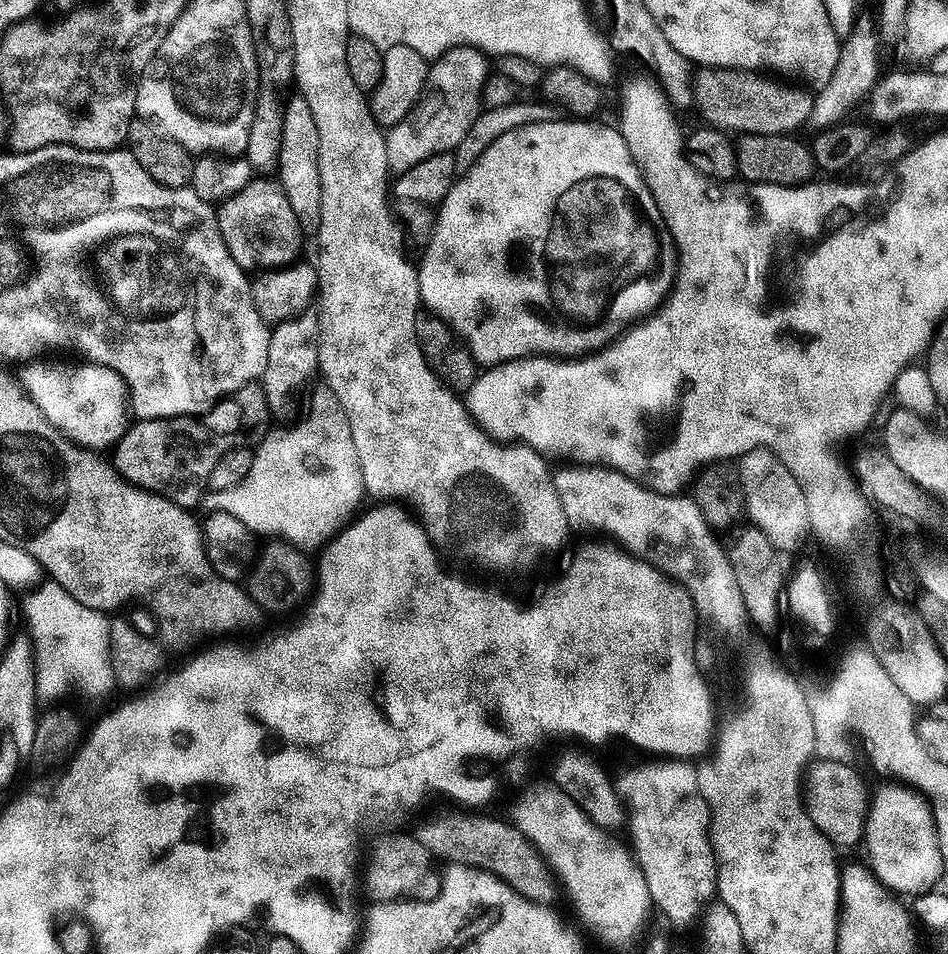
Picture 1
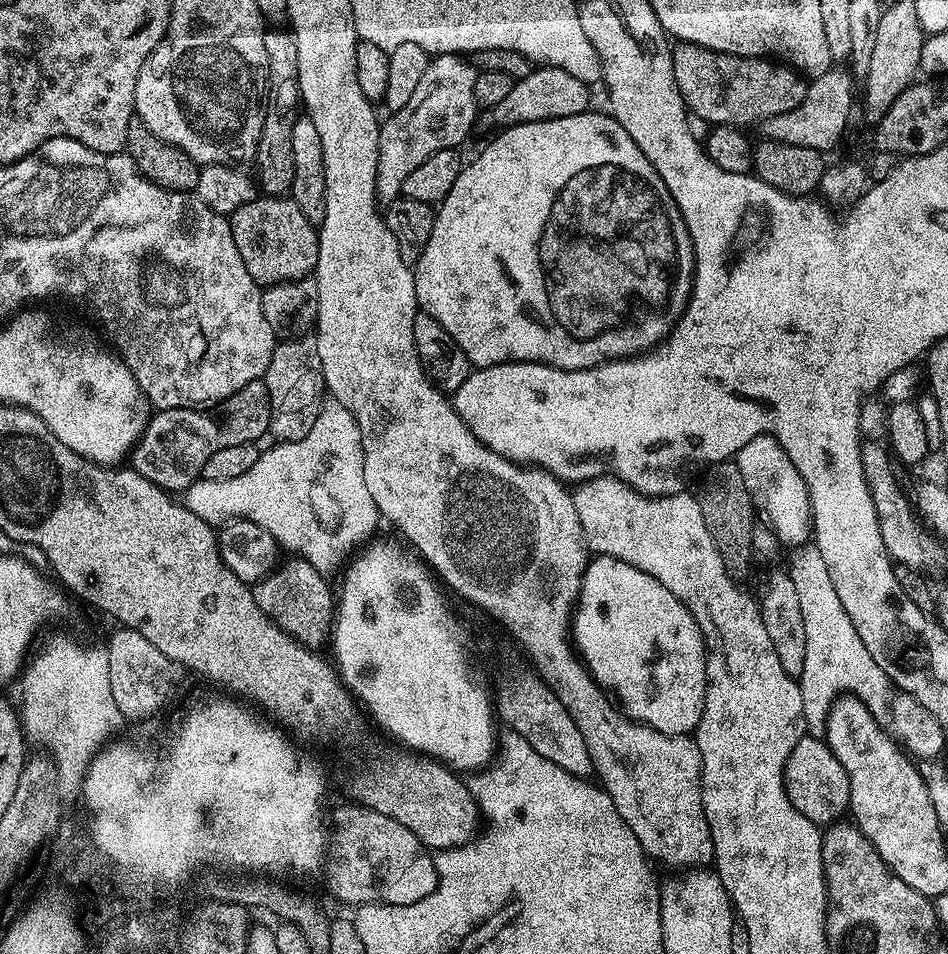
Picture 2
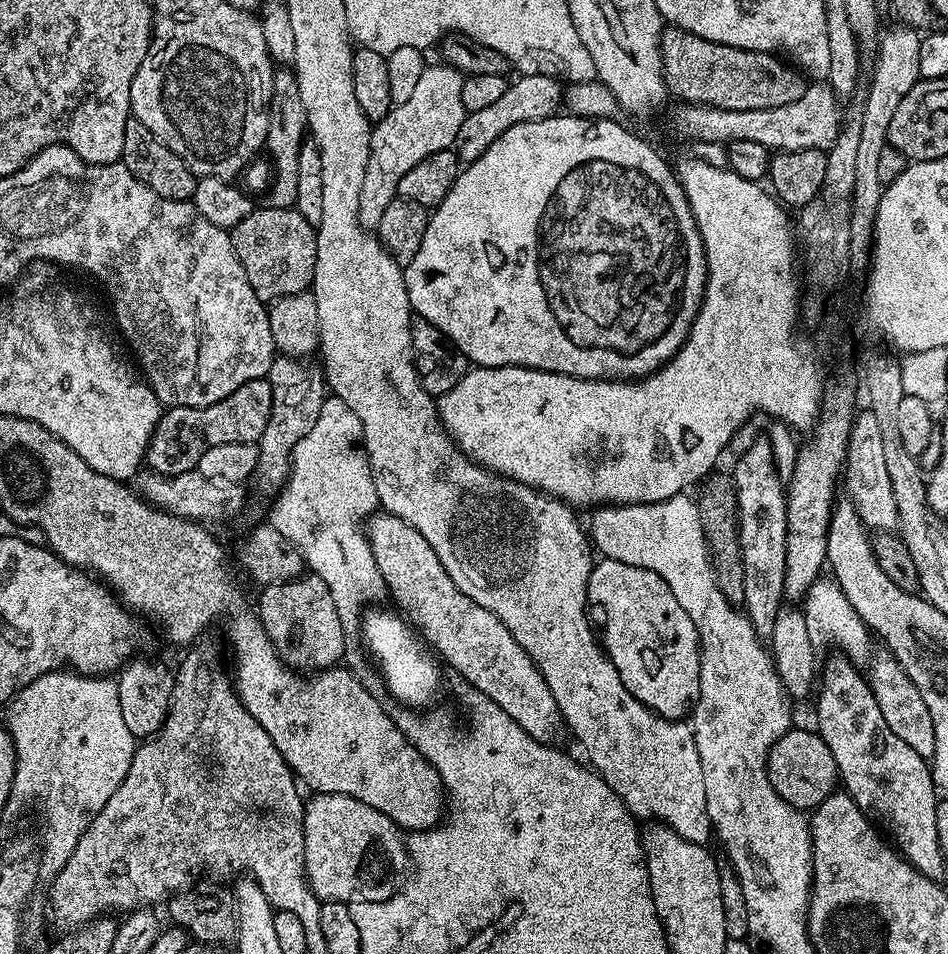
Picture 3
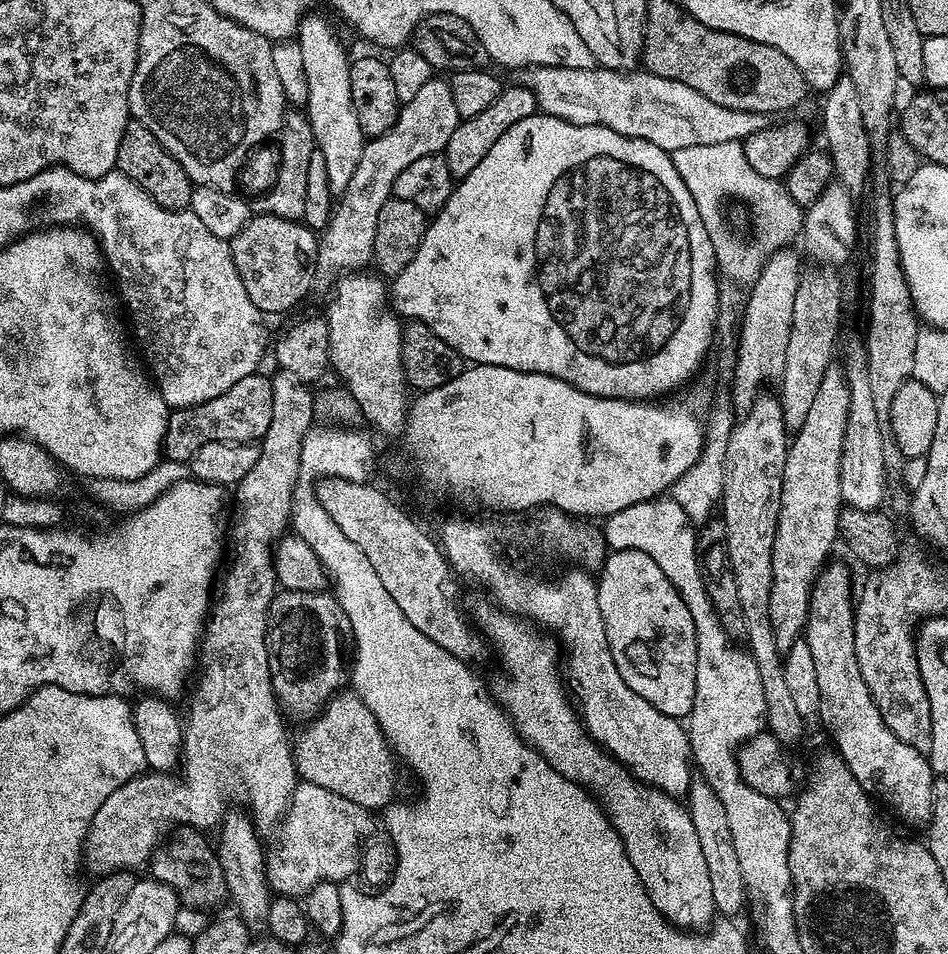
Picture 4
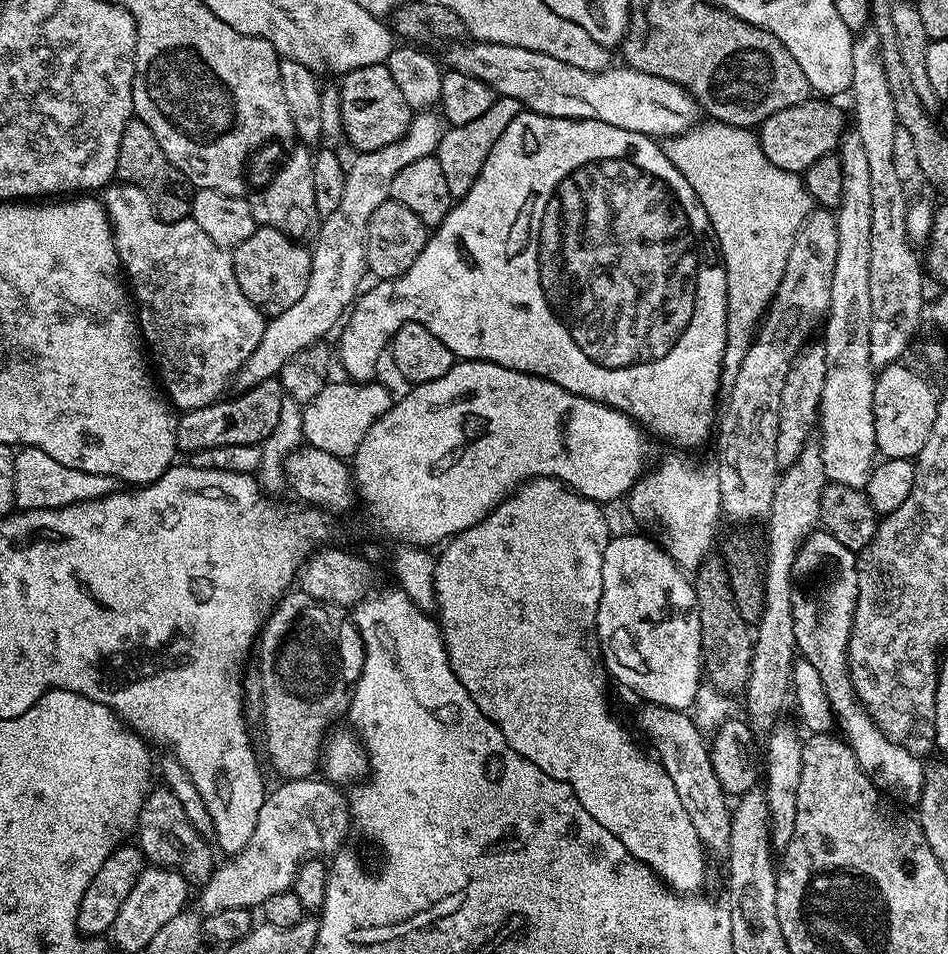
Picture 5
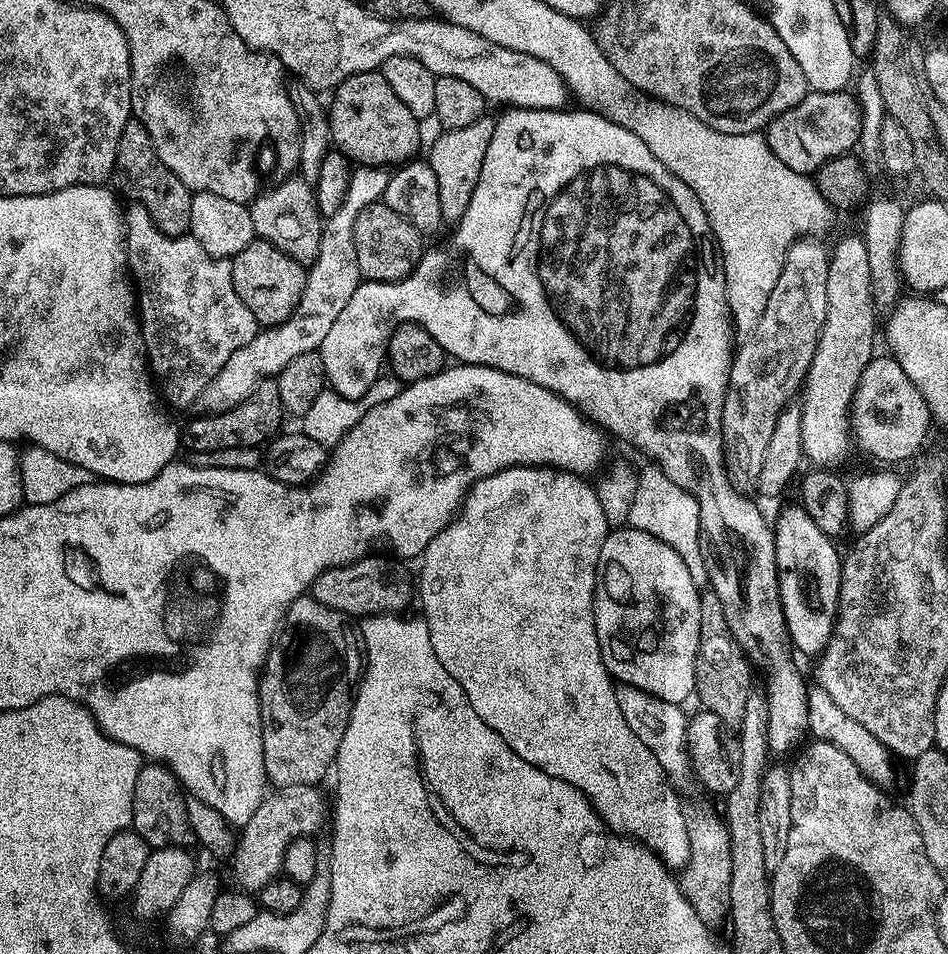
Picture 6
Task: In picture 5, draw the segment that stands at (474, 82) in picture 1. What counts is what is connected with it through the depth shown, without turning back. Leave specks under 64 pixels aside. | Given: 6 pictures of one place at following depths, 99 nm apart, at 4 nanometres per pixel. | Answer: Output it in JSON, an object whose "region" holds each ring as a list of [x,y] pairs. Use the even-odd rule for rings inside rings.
{"region":[[[420,110],[413,115],[406,134],[398,138],[398,142],[390,142],[390,146],[382,146],[382,150],[353,155],[352,164],[350,160],[344,174],[342,202],[334,214],[323,217],[315,233],[316,245],[310,248],[312,265],[306,291],[302,298],[298,298],[298,302],[294,302],[294,306],[290,306],[290,310],[282,310],[282,314],[271,317],[265,323],[262,342],[258,342],[250,358],[246,358],[244,365],[236,372],[234,384],[237,384],[237,389],[253,388],[258,382],[279,377],[282,366],[286,366],[286,362],[298,350],[321,343],[325,339],[324,335],[345,319],[361,291],[360,283],[366,277],[366,230],[370,214],[374,214],[382,202],[389,200],[390,182],[394,182],[398,170],[410,166],[410,162],[418,162],[418,158],[433,155],[445,131],[446,124],[439,111]]]}

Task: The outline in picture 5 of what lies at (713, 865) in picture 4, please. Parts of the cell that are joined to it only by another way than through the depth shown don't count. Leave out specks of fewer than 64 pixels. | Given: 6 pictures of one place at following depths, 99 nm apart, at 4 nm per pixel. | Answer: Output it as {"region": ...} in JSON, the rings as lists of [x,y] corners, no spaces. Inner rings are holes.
{"region":[[[645,703],[643,707],[640,724],[648,731],[648,736],[656,747],[655,755],[661,766],[666,770],[666,774],[670,774],[670,782],[674,782],[674,790],[678,790],[678,799],[686,809],[686,814],[690,814],[694,830],[698,830],[700,843],[711,855],[713,852],[720,858],[727,857],[730,850],[732,809],[729,797],[718,782],[718,776],[714,774],[710,748],[702,729],[687,711],[679,708],[649,703]]]}

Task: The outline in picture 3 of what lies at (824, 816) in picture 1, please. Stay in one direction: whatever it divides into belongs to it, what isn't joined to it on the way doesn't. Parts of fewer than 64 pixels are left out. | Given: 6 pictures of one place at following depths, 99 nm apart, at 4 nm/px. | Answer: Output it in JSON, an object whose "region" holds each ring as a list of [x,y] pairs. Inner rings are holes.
{"region":[[[799,726],[793,727],[768,752],[768,781],[770,786],[790,806],[801,810],[817,808],[823,800],[837,791],[838,773],[834,754],[826,742],[815,731],[807,732]]]}

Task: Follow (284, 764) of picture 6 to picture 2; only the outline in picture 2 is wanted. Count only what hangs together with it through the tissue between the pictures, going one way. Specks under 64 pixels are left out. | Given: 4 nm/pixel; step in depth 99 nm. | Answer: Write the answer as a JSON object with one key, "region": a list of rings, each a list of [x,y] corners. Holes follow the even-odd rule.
{"region":[[[288,558],[285,562],[277,563],[276,567],[259,580],[257,584],[251,585],[254,594],[254,602],[258,602],[258,606],[262,606],[265,614],[282,629],[287,636],[292,636],[299,644],[313,650],[319,649],[319,644],[329,639],[332,631],[332,621],[334,619],[334,588],[327,584],[325,573],[314,570],[314,566],[310,566],[310,562],[299,558]]]}

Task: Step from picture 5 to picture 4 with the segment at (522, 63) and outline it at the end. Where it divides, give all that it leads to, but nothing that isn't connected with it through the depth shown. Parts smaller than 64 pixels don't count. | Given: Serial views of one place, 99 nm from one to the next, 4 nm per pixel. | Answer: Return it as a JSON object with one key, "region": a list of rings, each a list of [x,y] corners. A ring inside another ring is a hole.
{"region":[[[534,64],[520,73],[519,83],[529,88],[543,115],[557,116],[572,124],[602,125],[623,136],[642,138],[671,154],[686,146],[712,146],[714,142],[745,141],[768,127],[765,113],[726,110],[718,102],[710,102],[706,94],[690,90],[682,82],[658,78],[647,70],[615,72],[613,68],[559,68]]]}

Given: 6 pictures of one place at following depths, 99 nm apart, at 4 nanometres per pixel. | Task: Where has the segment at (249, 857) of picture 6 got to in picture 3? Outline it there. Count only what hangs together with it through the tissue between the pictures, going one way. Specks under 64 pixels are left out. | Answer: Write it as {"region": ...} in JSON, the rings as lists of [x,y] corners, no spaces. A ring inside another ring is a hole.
{"region":[[[325,792],[311,798],[313,800],[309,804],[307,801],[302,808],[302,857],[308,884],[319,901],[343,902],[348,897],[348,892],[352,892],[352,880],[356,880],[356,864],[363,864],[360,855],[364,854],[364,848],[372,848],[376,840],[384,840],[384,844],[388,844],[388,852],[392,852],[394,858],[400,858],[403,856],[401,847],[406,840],[401,829],[390,817],[374,810],[374,806],[366,806],[366,802],[358,802],[358,798]]]}

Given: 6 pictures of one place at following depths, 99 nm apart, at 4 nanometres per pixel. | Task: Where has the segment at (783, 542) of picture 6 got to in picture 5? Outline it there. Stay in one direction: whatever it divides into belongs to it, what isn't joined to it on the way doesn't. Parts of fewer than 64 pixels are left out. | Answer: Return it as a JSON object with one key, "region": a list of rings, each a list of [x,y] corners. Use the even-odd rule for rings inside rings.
{"region":[[[817,530],[800,546],[794,562],[794,638],[796,651],[822,677],[826,698],[832,707],[839,735],[850,746],[858,766],[868,775],[885,797],[901,805],[919,805],[924,789],[924,769],[921,757],[898,746],[870,718],[856,699],[852,681],[848,679],[848,639],[856,609],[858,576],[857,553],[838,542],[829,532]],[[840,728],[840,729],[839,729]],[[893,796],[893,797],[892,797]],[[896,799],[896,800],[895,800]],[[904,803],[904,804],[903,804]]]}

